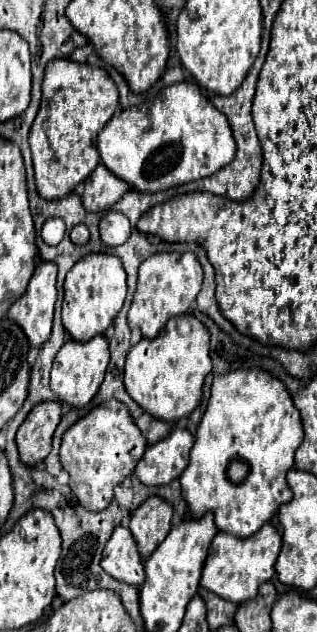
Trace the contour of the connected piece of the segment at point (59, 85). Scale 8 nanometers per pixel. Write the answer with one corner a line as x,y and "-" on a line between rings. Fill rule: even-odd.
71,59
47,63
43,99
29,135
37,191
43,199
53,201
65,197
99,165
97,135
117,107
119,93
105,69

